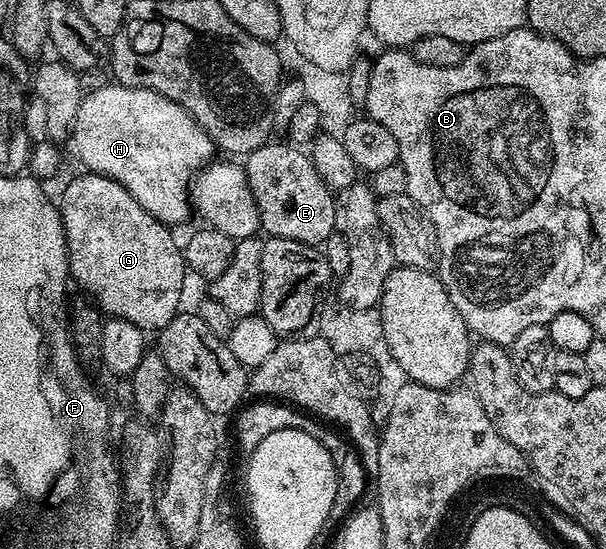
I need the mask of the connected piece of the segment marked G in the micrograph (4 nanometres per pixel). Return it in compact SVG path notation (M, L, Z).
M88 171L87 180L72 182L70 191L60 196L62 225L66 235L66 249L70 259L70 275L83 293L91 297L107 317L132 322L147 334L157 334L177 316L182 304L182 287L188 269L183 249L174 241L169 227L161 224L120 182Z

